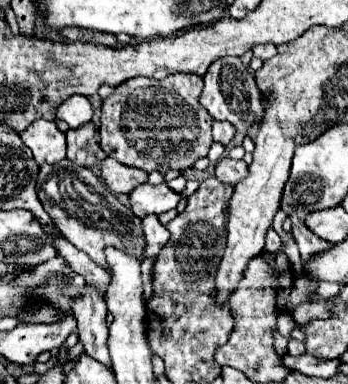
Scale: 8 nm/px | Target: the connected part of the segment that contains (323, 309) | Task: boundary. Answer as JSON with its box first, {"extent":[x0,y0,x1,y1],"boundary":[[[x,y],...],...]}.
{"extent":[293,303,331,327],"boundary":[[[301,303],[297,309],[293,309],[293,319],[297,327],[305,327],[313,319],[327,319],[331,317],[331,309],[327,303]]]}

